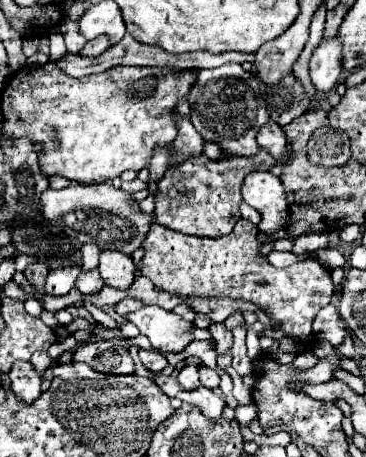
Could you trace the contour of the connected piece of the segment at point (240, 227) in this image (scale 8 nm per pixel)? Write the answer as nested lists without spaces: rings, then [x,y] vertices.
[[[239,220],[231,234],[221,238],[185,236],[161,224],[153,224],[143,242],[145,256],[141,260],[141,274],[147,276],[157,288],[175,292],[183,298],[245,298],[263,308],[271,318],[281,322],[281,330],[301,342],[313,338],[313,318],[329,304],[333,296],[331,272],[317,260],[301,260],[287,268],[273,268],[259,256],[257,226],[249,220]]]

